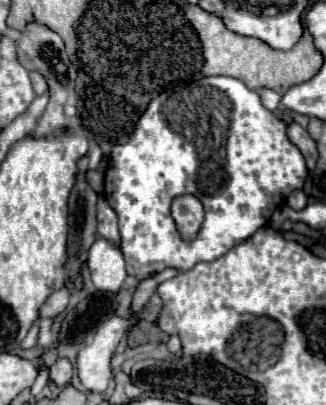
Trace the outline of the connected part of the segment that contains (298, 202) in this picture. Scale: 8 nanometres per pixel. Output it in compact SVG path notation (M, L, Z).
M297 189L297 191L293 191L293 193L289 195L287 203L289 203L289 207L291 207L291 209L301 211L301 209L307 205L307 197L305 197L305 193L303 193L301 189Z

